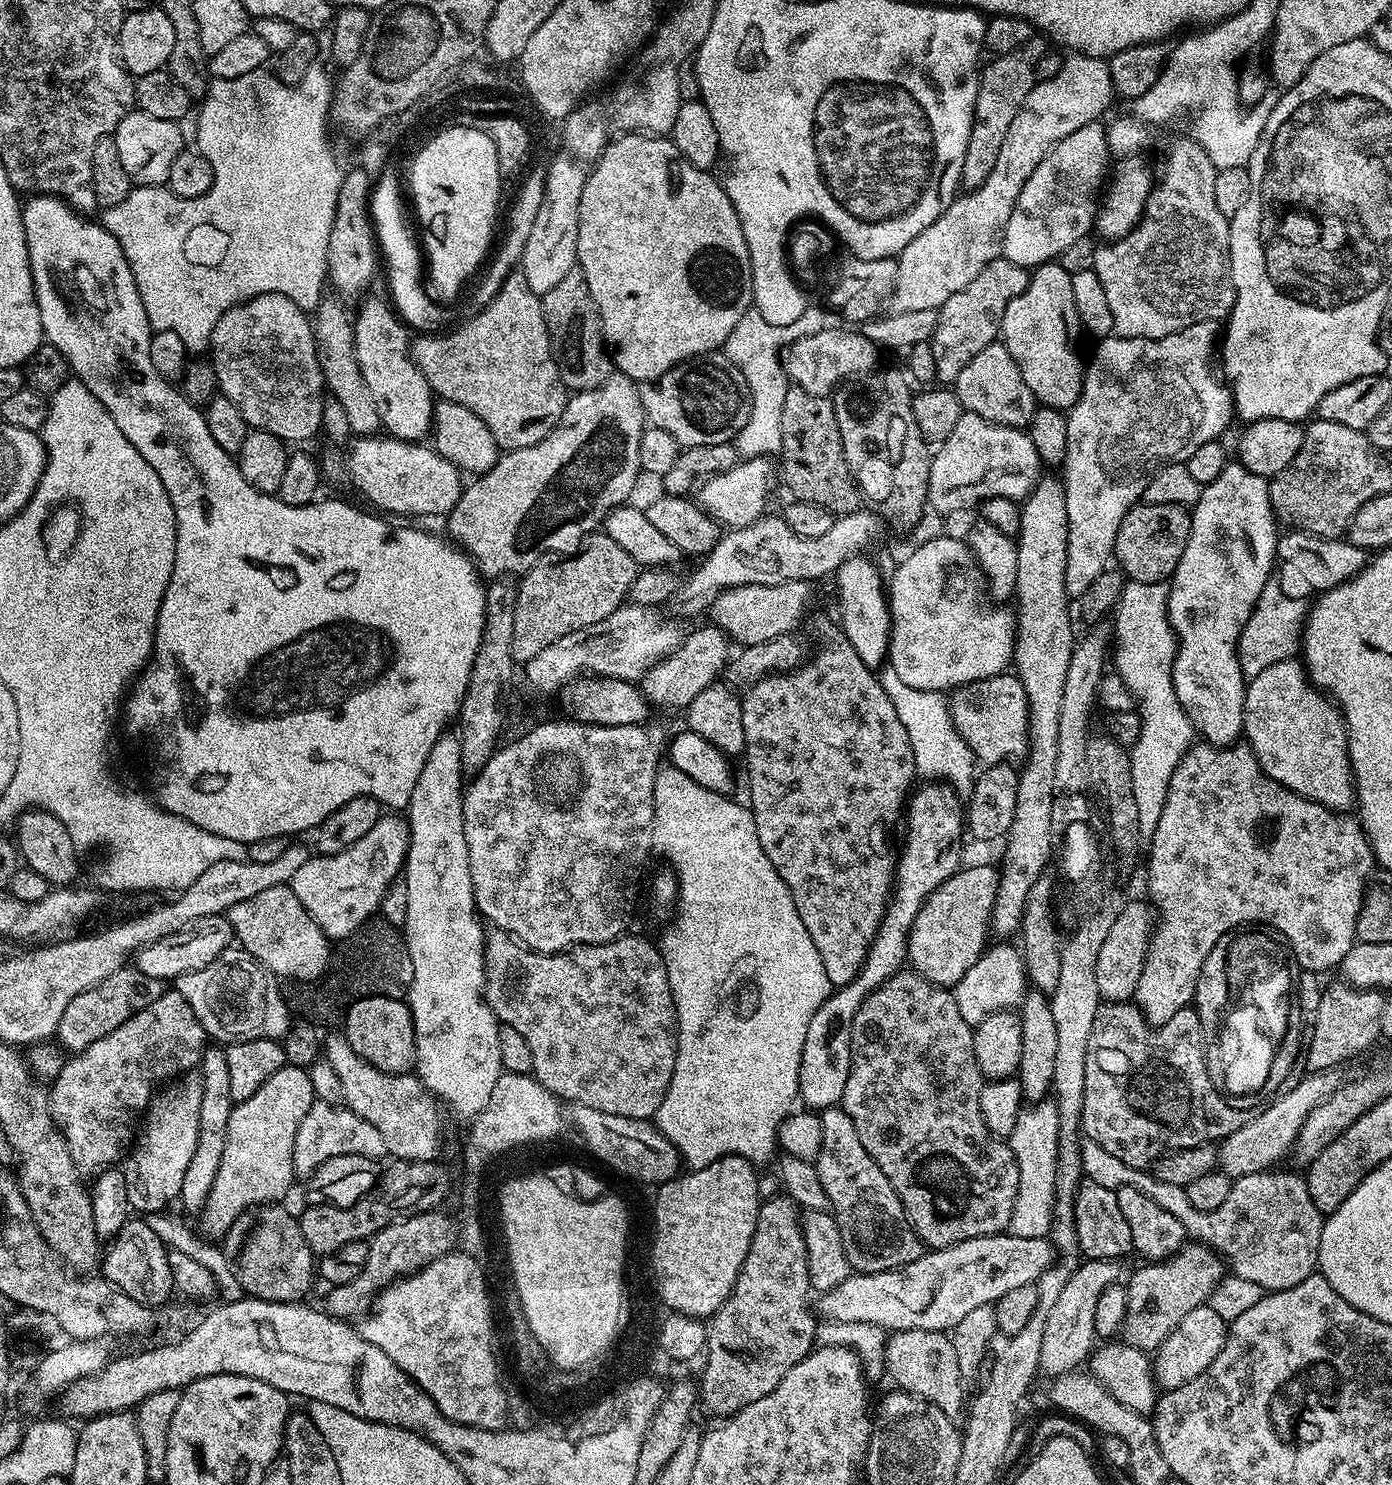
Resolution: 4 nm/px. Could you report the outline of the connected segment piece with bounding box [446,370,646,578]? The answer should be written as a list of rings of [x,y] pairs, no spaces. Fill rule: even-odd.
[[[619,370],[613,371],[612,375],[606,378],[606,382],[602,382],[597,388],[569,395],[568,404],[562,410],[562,418],[558,418],[558,426],[554,426],[554,430],[550,430],[550,434],[546,434],[546,438],[542,438],[542,442],[538,442],[534,446],[513,448],[505,451],[501,455],[500,461],[486,474],[475,477],[471,481],[472,485],[469,488],[467,485],[461,491],[458,502],[446,514],[449,532],[447,532],[447,535],[472,557],[477,569],[488,578],[497,578],[500,576],[512,576],[516,578],[525,572],[529,572],[538,562],[538,558],[542,558],[547,552],[571,552],[573,548],[579,546],[584,536],[597,531],[603,525],[604,519],[608,517],[610,510],[625,503],[631,497],[628,495],[635,490],[636,479],[641,479],[642,476],[640,459],[638,458],[638,446],[642,442],[642,434],[645,427],[646,417],[644,407],[640,401],[640,389],[637,381],[630,379],[630,377],[624,375]]]

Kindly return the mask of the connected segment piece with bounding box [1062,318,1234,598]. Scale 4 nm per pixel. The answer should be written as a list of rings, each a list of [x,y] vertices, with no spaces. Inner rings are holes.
[[[1200,318],[1157,340],[1105,336],[1093,350],[1092,360],[1090,356],[1087,361],[1082,394],[1076,405],[1066,412],[1068,429],[1062,479],[1066,486],[1068,519],[1066,586],[1069,597],[1080,597],[1090,582],[1109,567],[1118,526],[1122,526],[1122,518],[1126,518],[1128,511],[1141,503],[1152,475],[1163,464],[1187,462],[1202,442],[1220,440],[1228,423],[1234,420],[1232,389],[1222,379],[1217,365],[1216,368],[1212,365],[1212,347],[1218,344],[1215,327],[1211,319]]]

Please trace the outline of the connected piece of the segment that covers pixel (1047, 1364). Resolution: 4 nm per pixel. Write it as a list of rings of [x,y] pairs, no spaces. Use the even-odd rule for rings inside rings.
[[[1085,1259],[1072,1277],[1062,1286],[1058,1299],[1050,1314],[1046,1314],[1046,1330],[1042,1330],[1042,1354],[1040,1355],[1040,1372],[1048,1378],[1061,1376],[1081,1367],[1080,1364],[1091,1357],[1098,1344],[1094,1330],[1094,1310],[1098,1307],[1098,1297],[1106,1286],[1117,1283],[1121,1279],[1121,1265],[1114,1260]]]

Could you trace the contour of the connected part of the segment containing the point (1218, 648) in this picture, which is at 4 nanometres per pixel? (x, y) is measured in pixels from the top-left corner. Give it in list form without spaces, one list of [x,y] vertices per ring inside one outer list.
[[[1229,462],[1222,470],[1222,474],[1218,474],[1218,478],[1214,482],[1203,485],[1200,489],[1200,500],[1191,509],[1192,529],[1190,530],[1190,538],[1186,542],[1186,550],[1182,550],[1182,558],[1170,578],[1171,587],[1168,589],[1168,621],[1173,625],[1178,639],[1177,655],[1174,658],[1175,666],[1172,668],[1174,692],[1178,694],[1178,702],[1183,706],[1186,714],[1192,720],[1193,729],[1199,735],[1201,732],[1204,735],[1201,737],[1205,741],[1220,746],[1230,746],[1236,741],[1239,741],[1244,731],[1244,690],[1246,687],[1246,677],[1242,666],[1238,662],[1236,640],[1242,634],[1242,626],[1246,626],[1246,622],[1250,622],[1250,614],[1256,609],[1258,598],[1262,594],[1266,582],[1273,575],[1274,565],[1277,563],[1276,546],[1278,531],[1276,532],[1276,527],[1278,527],[1278,521],[1272,510],[1268,486],[1269,481],[1265,477],[1246,470],[1243,464],[1239,462]]]

